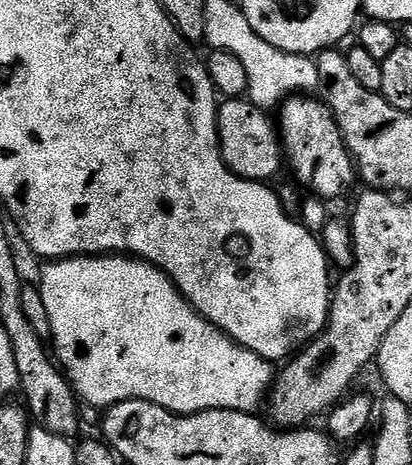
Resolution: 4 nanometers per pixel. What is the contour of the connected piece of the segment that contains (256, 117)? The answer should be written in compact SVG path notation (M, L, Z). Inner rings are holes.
M228 98L218 107L219 112L219 147L223 153L223 162L238 178L247 178L250 182L266 183L279 169L284 169L285 155L283 143L274 121L269 119L268 111L255 106L247 98Z

